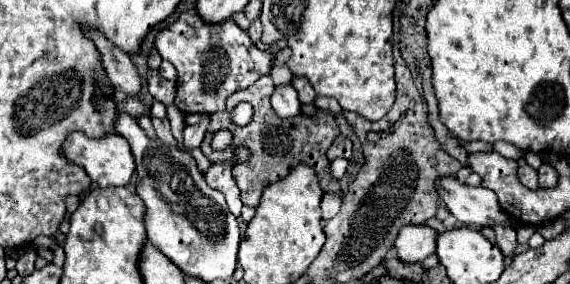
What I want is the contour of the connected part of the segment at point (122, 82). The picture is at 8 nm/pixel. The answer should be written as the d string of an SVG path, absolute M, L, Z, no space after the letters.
M89 33L89 37L93 39L93 43L97 43L97 49L101 51L103 65L105 65L105 71L107 71L111 83L115 87L121 87L131 97L139 95L141 77L139 77L133 61L129 59L129 55L119 51L119 47L113 47L113 43L109 43L103 35Z

